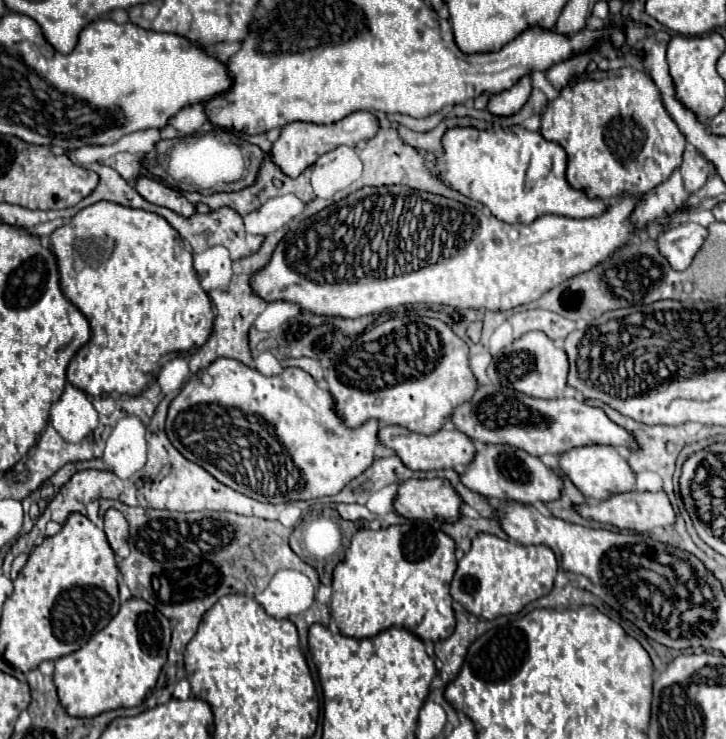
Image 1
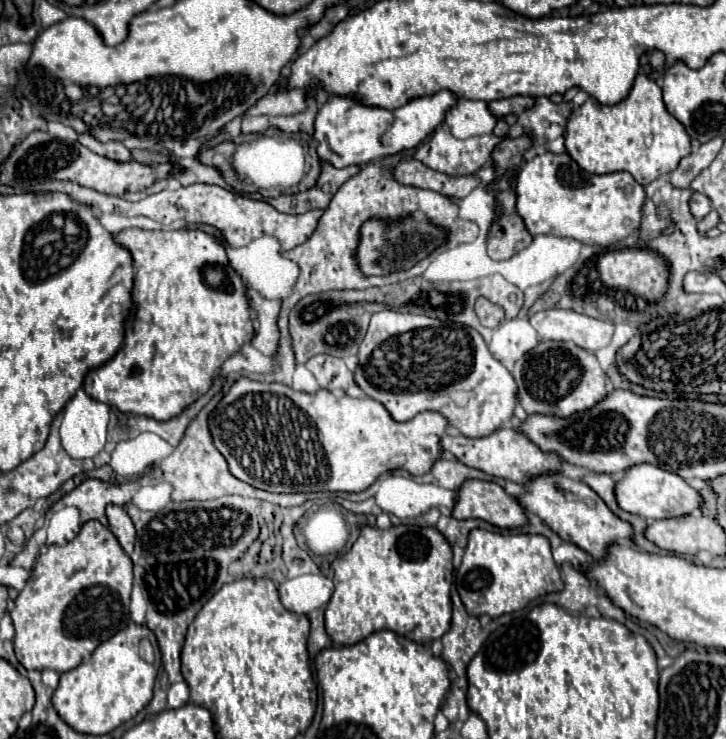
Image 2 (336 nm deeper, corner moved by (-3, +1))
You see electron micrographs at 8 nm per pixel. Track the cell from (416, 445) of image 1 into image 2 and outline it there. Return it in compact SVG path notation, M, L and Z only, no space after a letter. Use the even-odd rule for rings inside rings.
M498 428L488 436L482 438L466 438L466 436L442 436L440 440L442 448L452 452L456 456L456 460L460 460L462 464L482 470L490 476L496 478L504 478L504 480L512 480L512 482L526 482L532 476L538 474L546 474L546 472L556 472L560 470L562 460L556 454L544 454L538 446L534 446L524 434L520 434L514 428Z

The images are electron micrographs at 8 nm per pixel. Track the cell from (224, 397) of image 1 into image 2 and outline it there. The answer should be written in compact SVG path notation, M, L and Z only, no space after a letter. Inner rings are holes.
M246 376L238 378L218 406L208 416L208 430L214 446L226 458L232 476L274 494L294 492L362 492L388 470L406 470L412 476L428 472L428 466L440 458L440 436L448 430L442 414L422 412L408 422L396 422L388 410L372 398L336 396L320 388L314 394L292 390L280 382L258 382Z

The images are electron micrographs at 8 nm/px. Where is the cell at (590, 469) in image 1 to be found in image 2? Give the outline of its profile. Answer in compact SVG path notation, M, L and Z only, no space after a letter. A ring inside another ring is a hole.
M652 464L630 466L626 470L624 478L620 478L616 482L614 494L616 494L616 502L622 510L626 510L630 514L638 514L646 520L684 516L684 514L694 512L702 504L700 494L692 486L688 486L680 476L676 476L672 472L666 472L666 470L662 470L658 466L652 466Z

